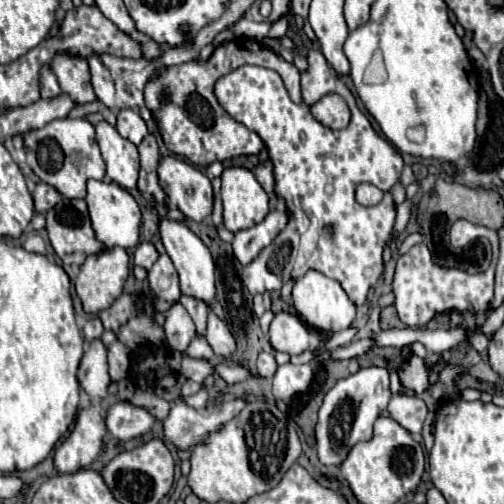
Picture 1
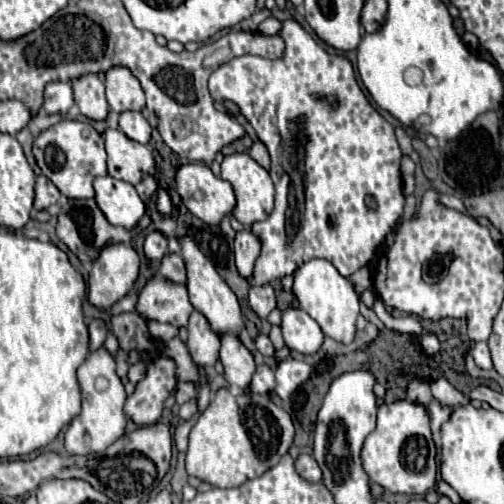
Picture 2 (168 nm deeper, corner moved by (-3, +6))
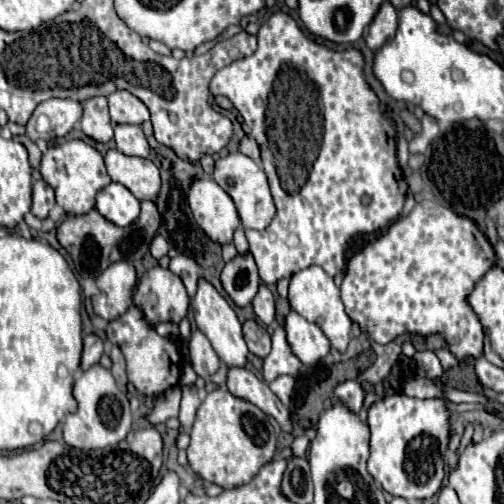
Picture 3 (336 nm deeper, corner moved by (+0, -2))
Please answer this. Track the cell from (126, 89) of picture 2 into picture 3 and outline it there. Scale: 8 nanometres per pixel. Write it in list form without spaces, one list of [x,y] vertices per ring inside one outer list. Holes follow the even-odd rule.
[[[117,90],[109,96],[109,112],[113,124],[143,124],[149,120],[147,106],[127,90]]]

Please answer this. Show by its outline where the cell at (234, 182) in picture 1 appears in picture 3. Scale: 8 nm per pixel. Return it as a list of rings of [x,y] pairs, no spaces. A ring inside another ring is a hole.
[[[233,152],[225,158],[219,158],[215,162],[215,170],[213,170],[213,180],[231,196],[233,190],[233,202],[237,206],[241,224],[245,228],[253,228],[253,230],[265,230],[269,226],[269,222],[275,216],[275,204],[269,192],[269,184],[267,184],[267,176],[263,172],[263,168],[249,156],[241,154],[241,152]]]

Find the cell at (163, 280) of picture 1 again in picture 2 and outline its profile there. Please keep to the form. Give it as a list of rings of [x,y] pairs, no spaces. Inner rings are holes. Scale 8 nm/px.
[[[166,254],[160,260],[160,276],[168,282],[174,284],[184,284],[186,282],[186,268],[184,268],[184,260],[180,254]]]

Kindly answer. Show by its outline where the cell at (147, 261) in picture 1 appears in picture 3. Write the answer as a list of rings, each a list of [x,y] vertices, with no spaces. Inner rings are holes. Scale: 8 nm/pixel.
[[[155,236],[153,238],[153,242],[151,242],[151,254],[153,254],[153,258],[161,258],[161,256],[165,256],[169,252],[169,244],[167,244],[167,240],[163,238],[163,236]]]

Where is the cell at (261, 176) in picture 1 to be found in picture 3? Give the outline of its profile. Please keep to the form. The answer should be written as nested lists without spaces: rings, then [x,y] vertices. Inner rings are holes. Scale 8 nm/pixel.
[[[245,136],[245,138],[241,140],[239,150],[241,150],[243,154],[247,154],[249,158],[253,158],[255,162],[259,162],[259,160],[261,160],[261,158],[259,158],[259,146],[257,146],[257,142],[255,142],[251,136]]]

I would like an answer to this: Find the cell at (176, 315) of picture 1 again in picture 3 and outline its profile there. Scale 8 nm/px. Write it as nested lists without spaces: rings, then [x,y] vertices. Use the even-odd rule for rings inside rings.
[[[155,266],[139,282],[133,302],[143,308],[151,324],[157,322],[181,322],[187,316],[189,296],[179,276],[169,268]]]

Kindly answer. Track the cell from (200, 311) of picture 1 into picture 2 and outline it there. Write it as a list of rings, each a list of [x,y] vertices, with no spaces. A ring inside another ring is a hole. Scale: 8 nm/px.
[[[194,310],[190,316],[186,346],[196,364],[204,368],[210,368],[216,364],[218,350],[220,350],[220,338],[210,328],[210,322],[206,320],[206,316],[202,316],[198,310]]]

